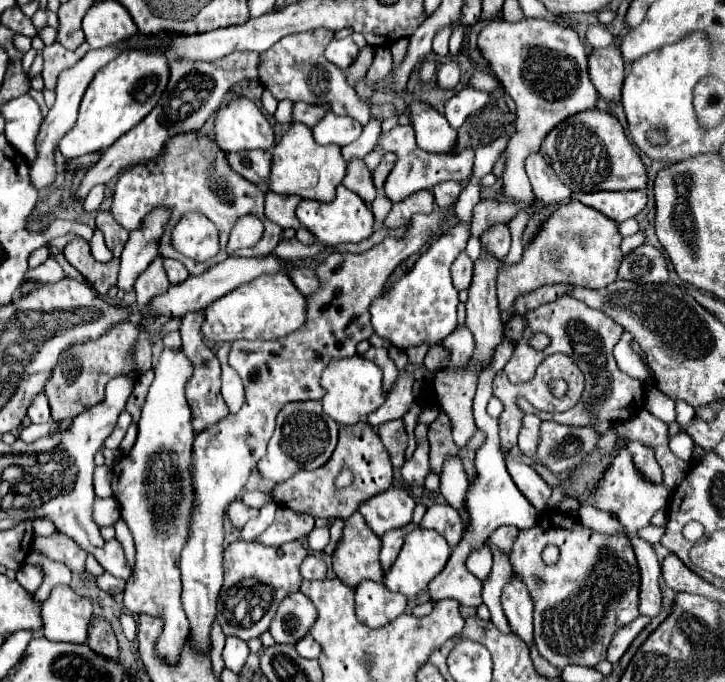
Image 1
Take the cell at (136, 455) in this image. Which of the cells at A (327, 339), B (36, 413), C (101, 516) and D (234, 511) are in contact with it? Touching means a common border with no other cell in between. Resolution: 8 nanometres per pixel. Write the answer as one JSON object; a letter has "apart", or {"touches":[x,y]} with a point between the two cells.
{"A":{"touches":[186,539]},"B":"apart","C":{"touches":[118,505]},"D":"apart"}

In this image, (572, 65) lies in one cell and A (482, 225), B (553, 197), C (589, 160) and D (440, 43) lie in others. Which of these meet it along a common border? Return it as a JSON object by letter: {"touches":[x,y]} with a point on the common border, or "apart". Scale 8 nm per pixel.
{"A":{"touches":[516,202]},"B":{"touches":[527,175]},"C":{"touches":[563,122]},"D":"apart"}

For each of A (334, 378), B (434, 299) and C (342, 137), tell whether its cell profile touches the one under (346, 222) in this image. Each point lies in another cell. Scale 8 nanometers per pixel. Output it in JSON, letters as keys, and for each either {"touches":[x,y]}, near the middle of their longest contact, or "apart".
{"A":"apart","B":"apart","C":"apart"}

